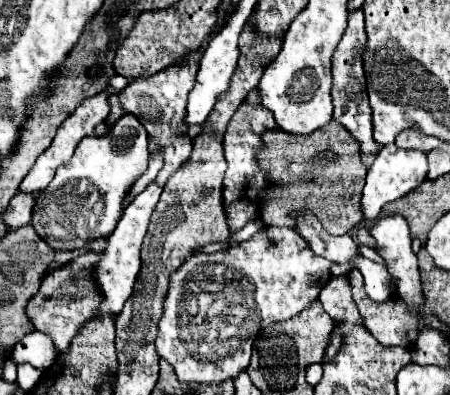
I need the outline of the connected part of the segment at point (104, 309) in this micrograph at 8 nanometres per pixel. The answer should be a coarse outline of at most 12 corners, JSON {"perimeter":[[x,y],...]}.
{"perimeter":[[150,183],[108,237],[94,277],[104,313],[120,313],[162,187]]}

